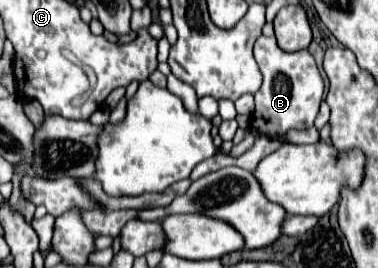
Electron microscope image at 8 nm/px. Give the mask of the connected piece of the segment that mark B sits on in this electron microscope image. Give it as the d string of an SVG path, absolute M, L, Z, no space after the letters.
M259 37L255 43L255 61L259 65L259 71L263 75L263 85L255 93L255 111L253 111L253 131L255 131L255 143L249 151L245 151L241 157L229 157L229 155L215 155L209 157L207 161L201 161L193 173L191 179L195 181L197 177L205 177L211 171L219 171L229 165L237 165L241 169L255 171L259 161L285 145L285 135L291 129L303 131L313 127L315 117L319 113L319 103L323 99L323 77L319 73L319 67L313 59L313 55L305 51L295 51L295 53L285 53L279 49L275 37Z

